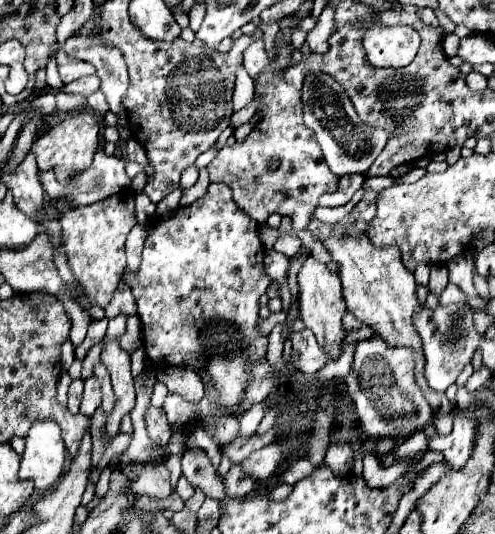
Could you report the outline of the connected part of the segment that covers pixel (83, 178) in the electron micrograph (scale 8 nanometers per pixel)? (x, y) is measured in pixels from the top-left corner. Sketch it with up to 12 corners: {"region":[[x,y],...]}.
{"region":[[97,152],[93,164],[61,184],[39,172],[47,198],[67,208],[129,188],[123,158]]}

